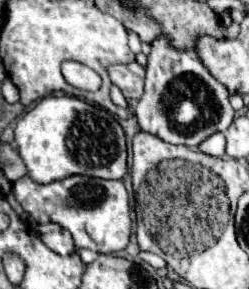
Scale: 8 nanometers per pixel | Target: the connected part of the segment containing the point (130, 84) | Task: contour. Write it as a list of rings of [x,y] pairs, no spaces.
[[[113,64],[109,68],[111,82],[123,92],[123,96],[129,100],[139,100],[143,96],[143,82],[145,82],[145,70],[141,64]]]

